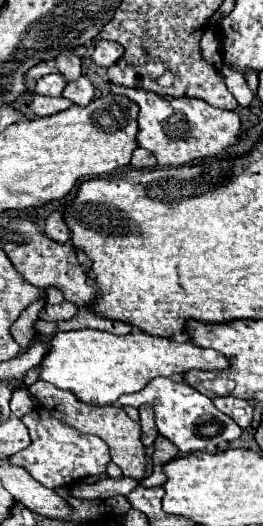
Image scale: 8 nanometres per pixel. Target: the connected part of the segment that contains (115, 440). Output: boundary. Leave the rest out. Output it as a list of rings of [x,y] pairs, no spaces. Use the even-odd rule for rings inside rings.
[[[38,379],[34,385],[28,387],[32,395],[36,395],[42,401],[42,407],[52,411],[56,417],[64,419],[68,425],[76,427],[82,433],[94,433],[98,435],[108,447],[112,461],[122,469],[126,477],[132,477],[136,481],[142,481],[146,475],[146,449],[142,445],[142,429],[138,421],[132,421],[126,411],[120,405],[102,405],[102,407],[90,407],[88,403],[82,403],[76,395],[70,395],[70,391],[62,391],[54,387],[52,383],[46,383]]]

